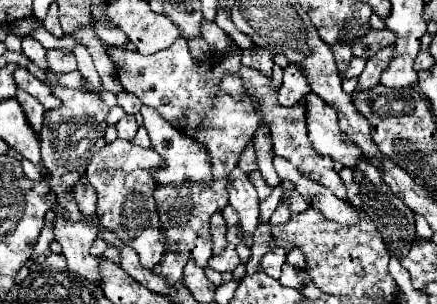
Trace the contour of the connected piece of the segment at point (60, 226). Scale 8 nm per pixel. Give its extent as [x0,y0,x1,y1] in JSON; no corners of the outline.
[47,191,101,285]

